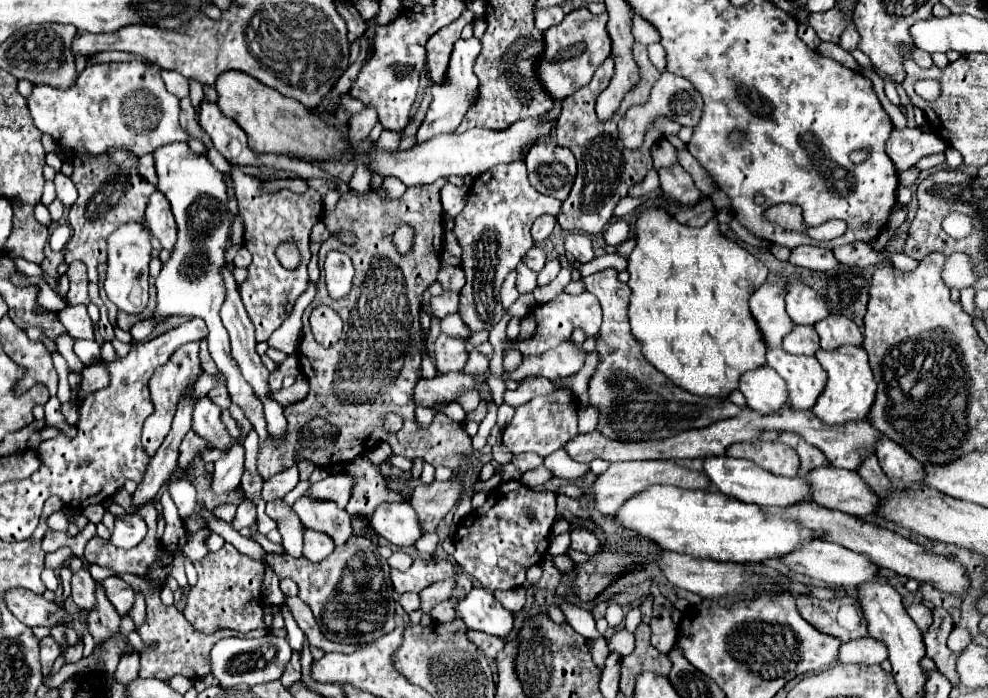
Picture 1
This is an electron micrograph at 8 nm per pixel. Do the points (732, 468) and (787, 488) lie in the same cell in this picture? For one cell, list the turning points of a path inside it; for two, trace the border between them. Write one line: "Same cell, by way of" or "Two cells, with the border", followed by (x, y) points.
Same cell, by way of (760, 482)

